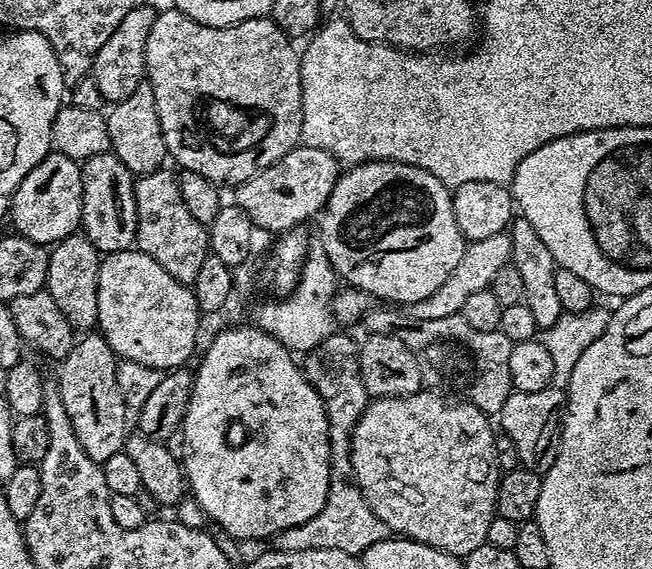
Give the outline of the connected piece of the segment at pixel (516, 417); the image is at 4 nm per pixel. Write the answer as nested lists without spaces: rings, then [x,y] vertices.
[[[553,386],[533,392],[513,390],[506,398],[498,414],[501,428],[499,431],[514,442],[523,467],[543,474],[550,470],[550,466],[554,466],[554,458],[560,452],[560,431],[564,428],[564,414],[567,407],[567,391]]]

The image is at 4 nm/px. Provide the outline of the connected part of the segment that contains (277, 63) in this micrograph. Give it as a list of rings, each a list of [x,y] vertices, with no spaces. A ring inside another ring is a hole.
[[[163,10],[157,11],[156,21],[153,28],[150,30],[150,38],[146,38],[146,82],[154,90],[154,106],[158,106],[158,122],[162,126],[162,138],[166,142],[168,147],[168,155],[174,161],[177,160],[181,165],[179,166],[185,172],[193,172],[194,174],[202,174],[202,178],[210,178],[210,182],[214,182],[218,186],[235,186],[241,184],[246,178],[250,178],[254,173],[260,171],[260,169],[270,166],[274,162],[278,162],[278,158],[282,158],[289,152],[291,148],[297,147],[301,143],[300,135],[302,134],[302,82],[300,81],[300,57],[301,53],[298,48],[295,48],[293,41],[282,31],[276,23],[270,18],[261,18],[258,20],[243,20],[241,24],[232,24],[229,28],[215,28],[214,26],[206,26],[205,24],[199,24],[191,20],[186,14],[177,12],[175,10],[169,10],[169,12],[163,12]]]

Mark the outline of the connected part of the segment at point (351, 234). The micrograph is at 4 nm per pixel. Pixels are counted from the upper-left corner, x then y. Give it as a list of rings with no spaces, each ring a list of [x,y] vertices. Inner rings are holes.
[[[366,160],[341,171],[318,217],[318,223],[319,247],[328,255],[337,277],[345,285],[368,292],[377,301],[392,306],[413,304],[422,298],[430,298],[430,294],[434,294],[434,290],[438,290],[446,278],[450,278],[466,247],[464,236],[458,230],[458,222],[454,222],[450,189],[434,178],[434,174],[397,160]]]

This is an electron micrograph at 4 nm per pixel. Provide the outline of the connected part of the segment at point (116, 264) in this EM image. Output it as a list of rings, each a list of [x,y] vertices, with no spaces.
[[[135,247],[107,253],[100,262],[98,328],[113,346],[119,345],[120,328],[126,339],[135,338],[136,312],[132,308],[148,308],[144,312],[148,319],[144,324],[148,331],[148,349],[140,348],[137,352],[132,352],[130,359],[161,370],[175,370],[187,365],[187,360],[196,348],[196,335],[200,332],[202,319],[193,289],[170,278],[170,274],[166,274],[166,270],[162,270],[162,266],[158,266],[158,262],[150,258],[150,254]]]

